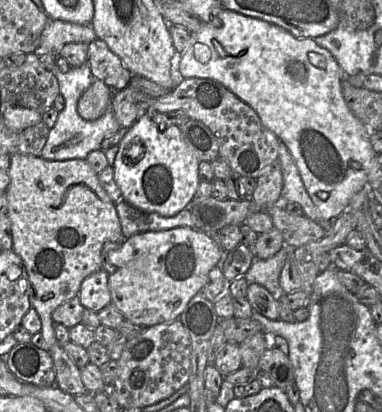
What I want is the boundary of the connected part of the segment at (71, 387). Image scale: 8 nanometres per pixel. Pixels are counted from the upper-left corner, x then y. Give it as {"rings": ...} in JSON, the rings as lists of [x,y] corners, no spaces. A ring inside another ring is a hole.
{"rings":[[[54,344],[50,347],[49,353],[56,374],[55,386],[72,396],[89,393],[82,382],[80,368],[68,357],[62,346]]]}

